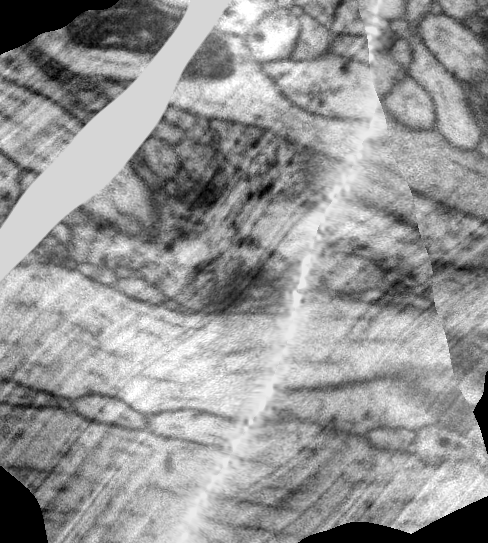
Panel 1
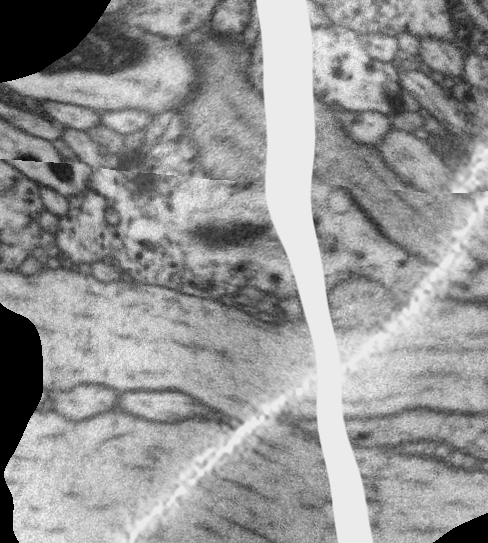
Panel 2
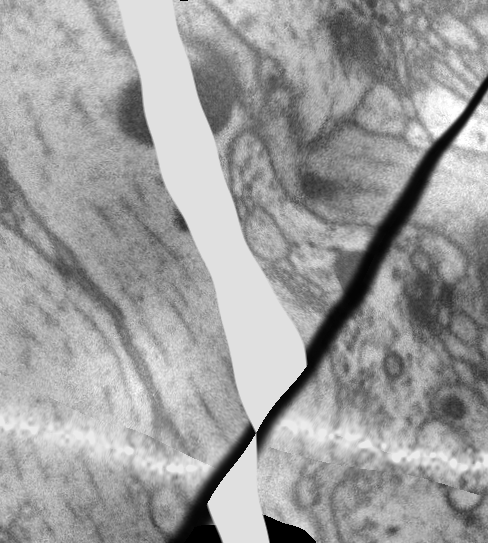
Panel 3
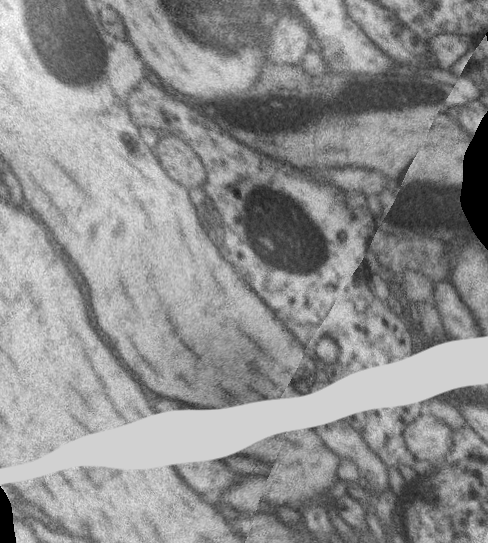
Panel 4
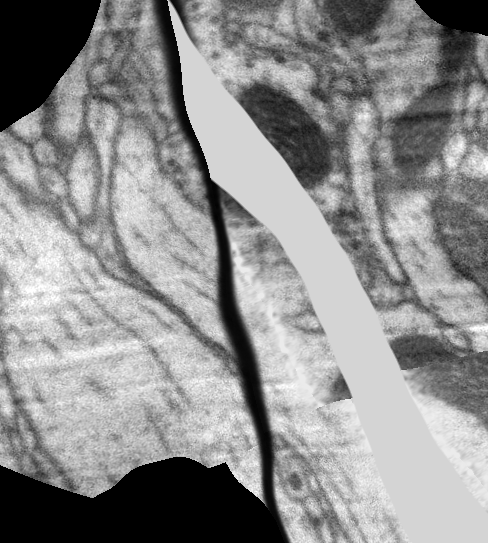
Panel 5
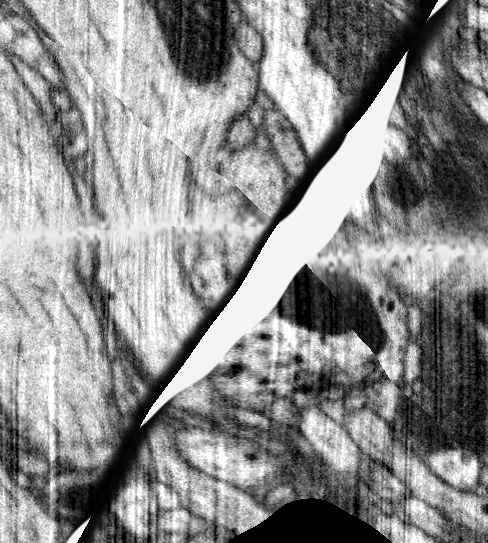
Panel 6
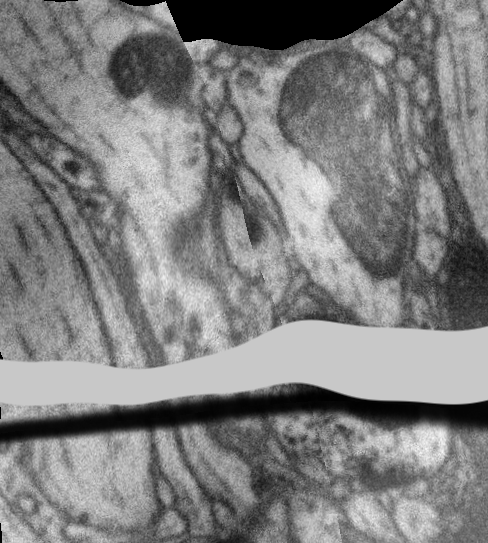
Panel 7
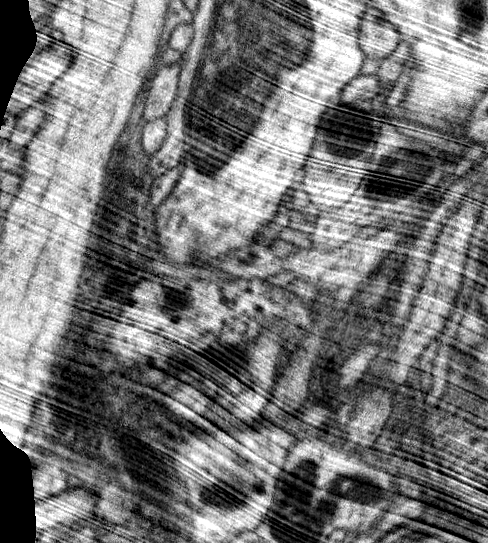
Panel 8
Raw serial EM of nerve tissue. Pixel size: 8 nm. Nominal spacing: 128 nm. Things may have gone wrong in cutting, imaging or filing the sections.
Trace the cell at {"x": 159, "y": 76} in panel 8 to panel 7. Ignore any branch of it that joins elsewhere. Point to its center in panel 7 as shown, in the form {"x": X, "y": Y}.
{"x": 431, "y": 202}

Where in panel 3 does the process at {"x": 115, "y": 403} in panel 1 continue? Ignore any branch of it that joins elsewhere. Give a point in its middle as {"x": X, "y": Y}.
{"x": 173, "y": 516}

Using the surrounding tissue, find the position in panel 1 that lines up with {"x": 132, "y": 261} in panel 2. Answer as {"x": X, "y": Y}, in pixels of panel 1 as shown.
{"x": 158, "y": 278}

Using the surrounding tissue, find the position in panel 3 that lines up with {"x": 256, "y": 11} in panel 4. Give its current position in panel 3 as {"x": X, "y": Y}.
{"x": 383, "y": 73}

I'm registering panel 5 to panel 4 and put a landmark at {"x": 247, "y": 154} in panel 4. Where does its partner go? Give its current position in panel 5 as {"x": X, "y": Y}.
{"x": 359, "y": 201}

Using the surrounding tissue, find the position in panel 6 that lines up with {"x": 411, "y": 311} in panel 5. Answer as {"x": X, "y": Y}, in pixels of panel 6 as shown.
{"x": 262, "y": 98}

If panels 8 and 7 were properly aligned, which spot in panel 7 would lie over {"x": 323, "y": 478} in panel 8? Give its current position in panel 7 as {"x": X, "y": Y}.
{"x": 261, "y": 525}

